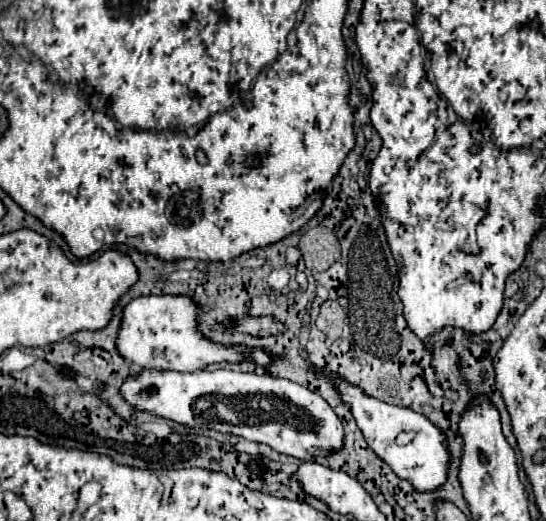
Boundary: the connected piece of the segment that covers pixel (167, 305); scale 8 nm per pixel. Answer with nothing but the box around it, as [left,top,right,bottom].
[117,296,273,372]

